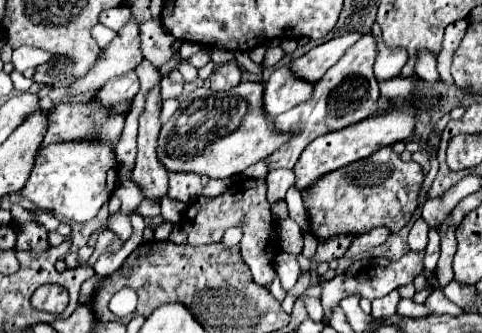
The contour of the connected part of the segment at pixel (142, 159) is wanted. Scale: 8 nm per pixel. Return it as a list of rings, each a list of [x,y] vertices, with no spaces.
[[[159,85],[149,91],[145,111],[139,119],[137,137],[137,159],[135,159],[135,181],[143,187],[145,199],[159,201],[167,193],[167,169],[157,157],[159,137]]]

